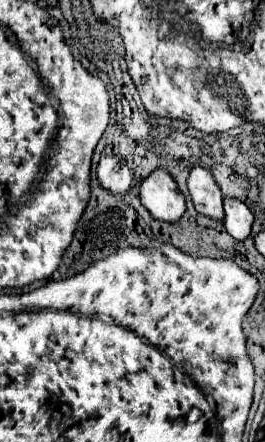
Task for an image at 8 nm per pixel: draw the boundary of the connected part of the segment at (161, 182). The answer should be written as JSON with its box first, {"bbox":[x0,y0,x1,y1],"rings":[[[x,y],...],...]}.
{"bbox":[140,168,186,222],"rings":[[[156,168],[148,178],[140,182],[140,198],[144,196],[144,206],[154,218],[164,222],[176,222],[186,212],[184,194],[168,170]]]}

